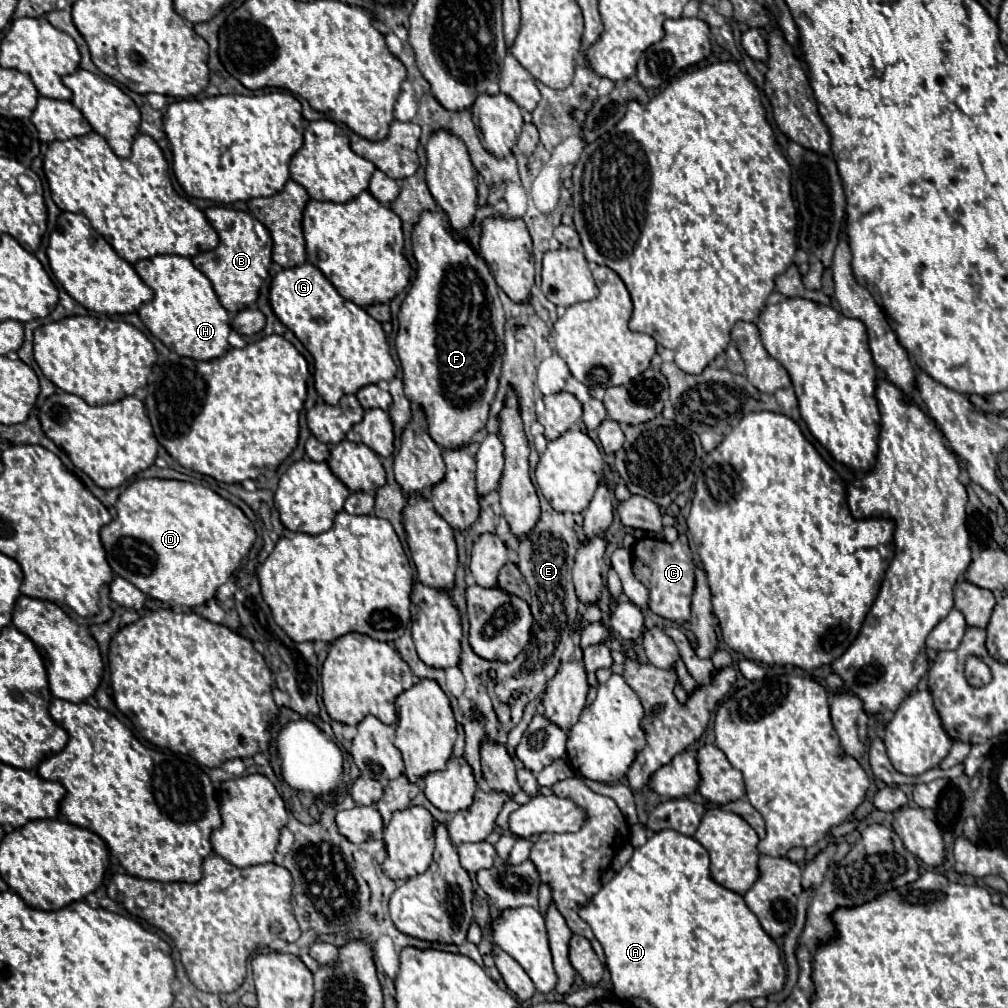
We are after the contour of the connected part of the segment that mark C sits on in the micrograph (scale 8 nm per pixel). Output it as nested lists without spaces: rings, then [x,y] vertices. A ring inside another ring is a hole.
[[[680,535],[678,541],[674,543],[666,543],[654,537],[644,537],[634,545],[632,559],[634,559],[632,567],[636,579],[642,581],[650,591],[650,609],[656,615],[670,619],[678,625],[690,621],[690,603],[696,585],[696,573],[694,573],[696,563],[692,559],[692,551],[688,547],[686,535]]]

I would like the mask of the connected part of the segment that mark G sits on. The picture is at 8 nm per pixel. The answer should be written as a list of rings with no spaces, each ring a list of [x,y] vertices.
[[[312,263],[282,269],[270,285],[270,303],[276,317],[304,343],[314,357],[314,379],[318,395],[336,405],[344,395],[364,385],[392,381],[396,363],[382,325],[362,307],[338,295],[334,285]]]

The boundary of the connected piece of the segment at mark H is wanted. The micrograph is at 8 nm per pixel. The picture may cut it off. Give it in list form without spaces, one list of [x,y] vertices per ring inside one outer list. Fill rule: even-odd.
[[[156,255],[134,265],[140,279],[154,291],[154,299],[138,309],[140,319],[170,351],[196,361],[222,357],[228,349],[232,323],[228,311],[220,305],[210,279],[198,271],[188,257]]]

